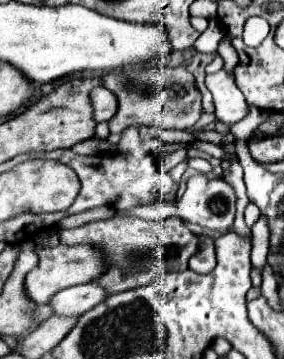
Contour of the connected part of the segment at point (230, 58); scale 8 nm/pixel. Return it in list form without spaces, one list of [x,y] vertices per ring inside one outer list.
[[[225,36],[225,40],[219,44],[219,48],[217,48],[217,52],[219,52],[219,56],[223,58],[223,70],[227,72],[227,74],[235,74],[233,70],[235,70],[235,66],[237,66],[237,54],[235,54],[235,50],[231,48],[231,44],[229,44],[229,36]]]

